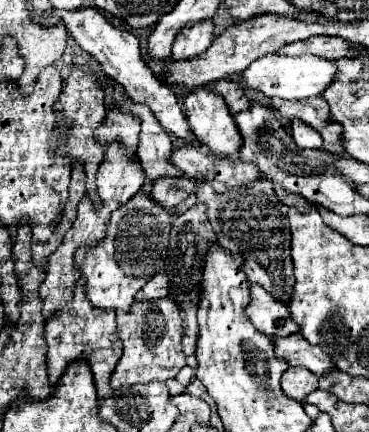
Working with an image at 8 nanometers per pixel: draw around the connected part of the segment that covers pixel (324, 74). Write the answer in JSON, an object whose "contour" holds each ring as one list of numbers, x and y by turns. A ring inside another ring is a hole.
{"contour":[[266,54,258,58,256,62,252,62,244,72,240,72,236,80,244,84,244,88,260,92,268,98,278,96,284,100,304,100,310,96,318,96,334,80,334,76,336,76,334,62,320,56,306,54,306,56,290,58,290,56,280,56,280,54]]}

